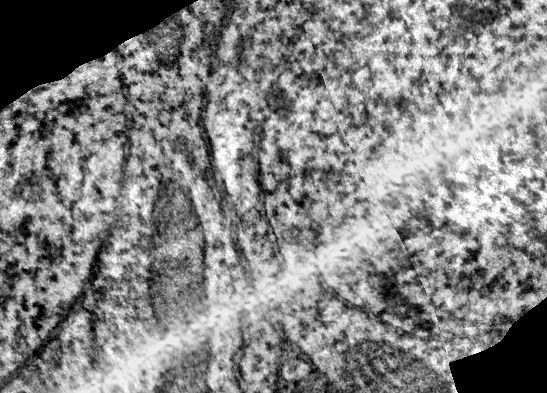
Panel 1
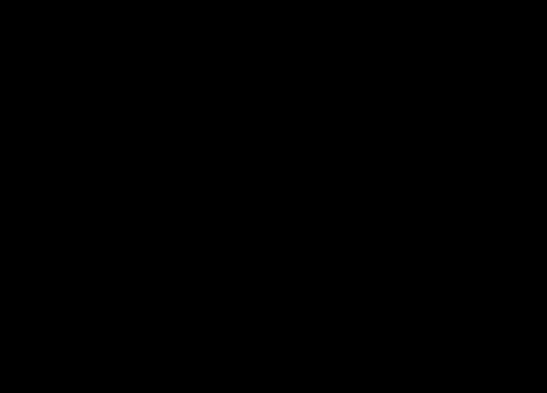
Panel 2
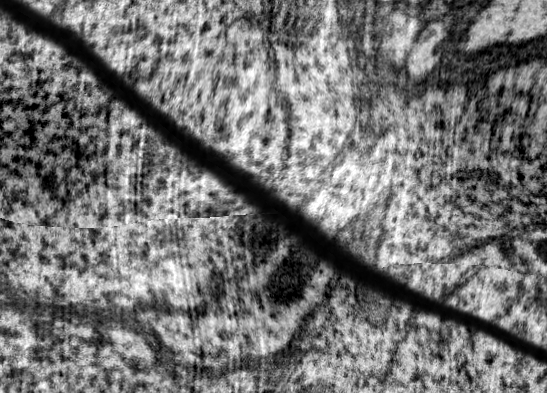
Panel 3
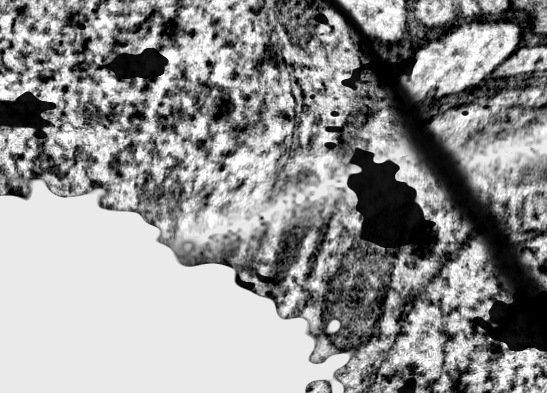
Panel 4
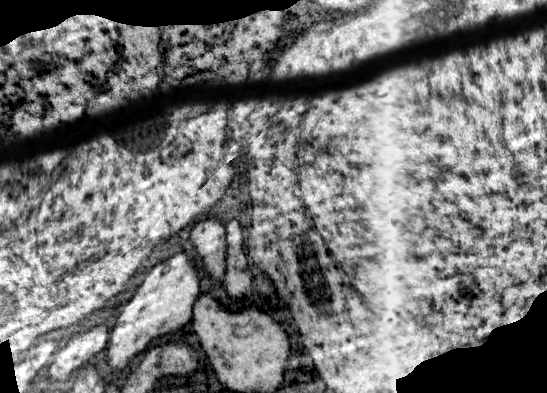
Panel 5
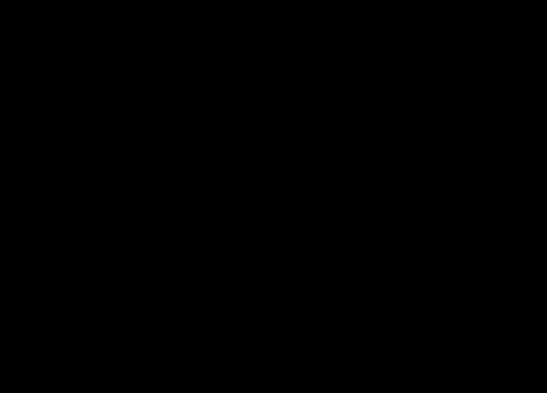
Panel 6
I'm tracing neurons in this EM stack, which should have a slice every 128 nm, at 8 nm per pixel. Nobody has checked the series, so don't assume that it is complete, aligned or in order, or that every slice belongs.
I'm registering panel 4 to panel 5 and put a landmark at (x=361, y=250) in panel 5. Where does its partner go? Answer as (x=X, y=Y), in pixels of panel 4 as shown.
(x=249, y=60)

